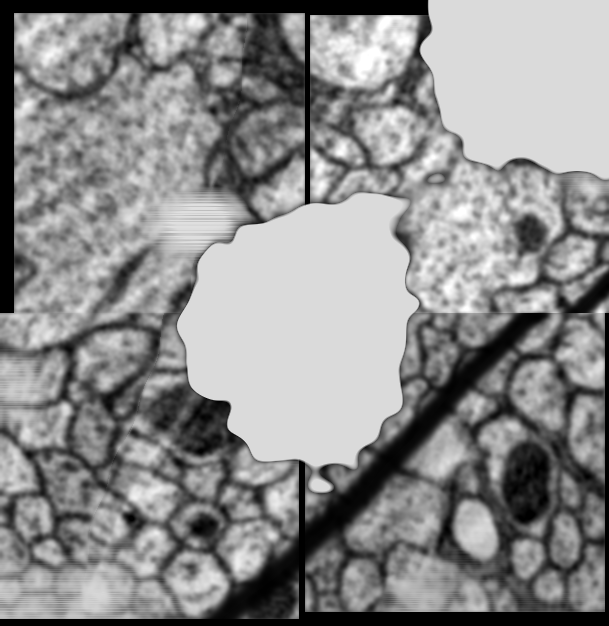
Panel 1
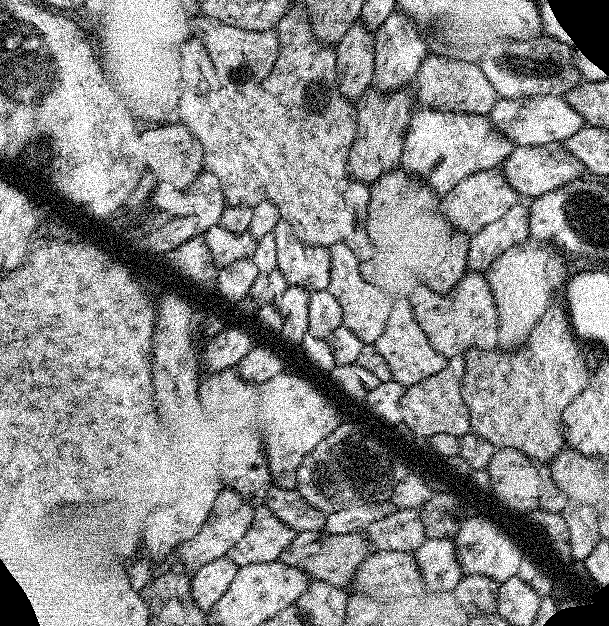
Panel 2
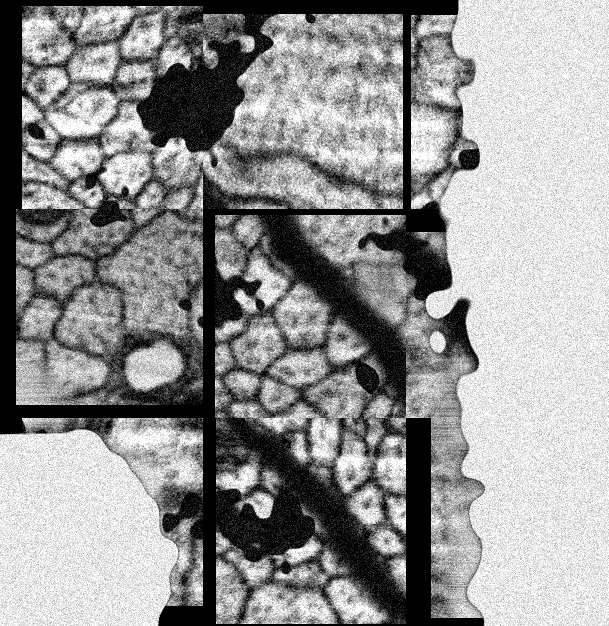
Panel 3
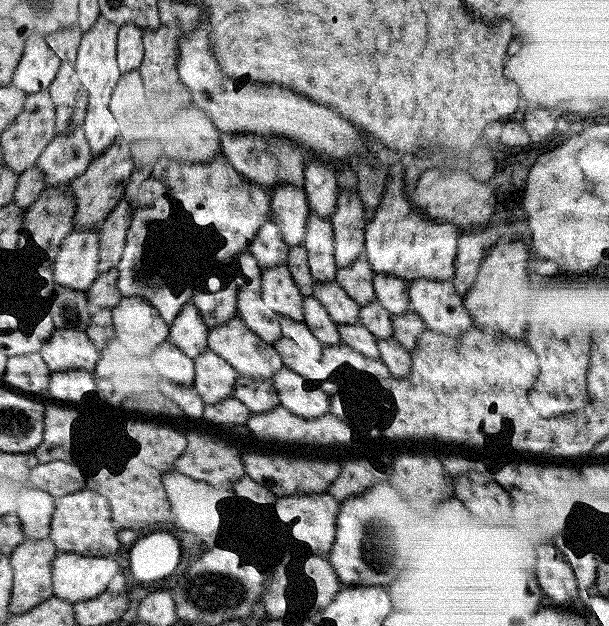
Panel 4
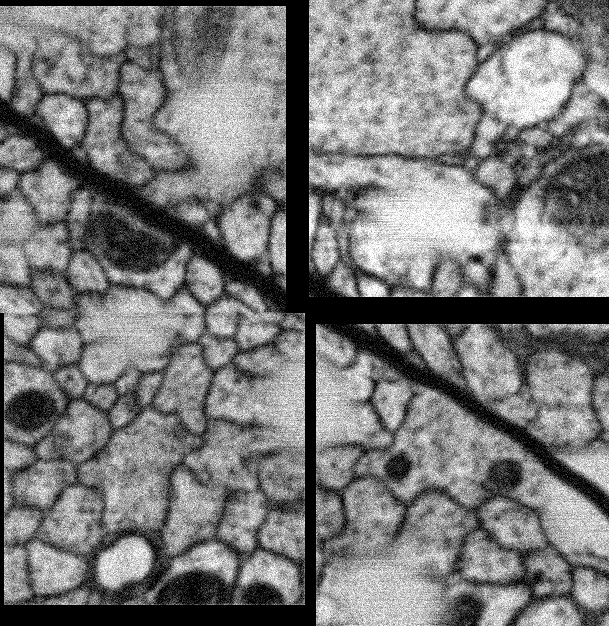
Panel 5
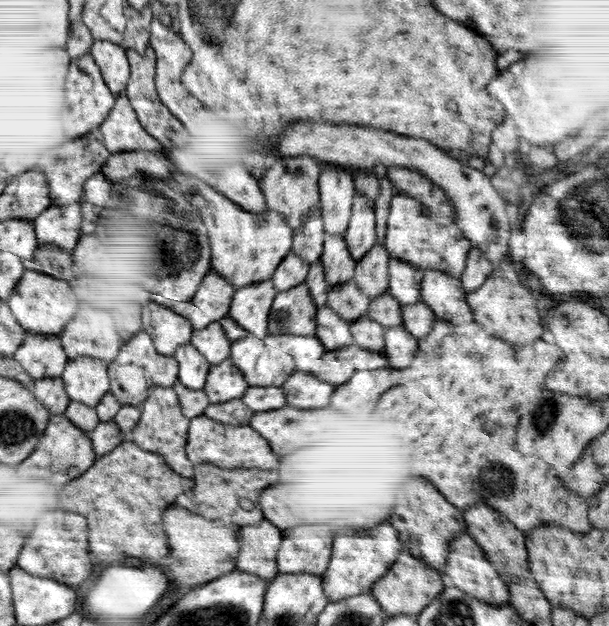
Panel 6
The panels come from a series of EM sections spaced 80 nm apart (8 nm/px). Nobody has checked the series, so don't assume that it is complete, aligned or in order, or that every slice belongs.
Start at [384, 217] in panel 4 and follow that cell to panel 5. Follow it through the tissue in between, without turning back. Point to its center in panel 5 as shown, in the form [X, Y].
[403, 258]

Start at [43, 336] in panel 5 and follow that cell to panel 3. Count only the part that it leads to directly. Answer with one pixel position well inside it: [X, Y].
[78, 159]

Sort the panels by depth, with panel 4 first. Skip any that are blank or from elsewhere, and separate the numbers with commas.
4, 1, 2, 3, 6, 5

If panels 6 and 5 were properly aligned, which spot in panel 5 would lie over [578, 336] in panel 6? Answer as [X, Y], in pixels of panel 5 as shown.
[552, 383]

